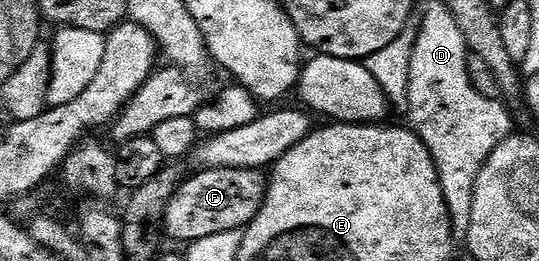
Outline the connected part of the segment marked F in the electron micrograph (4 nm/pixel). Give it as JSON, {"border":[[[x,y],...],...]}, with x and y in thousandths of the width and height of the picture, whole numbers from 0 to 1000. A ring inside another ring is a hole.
{"border":[[[410,644],[408,651],[371,648],[356,682],[341,678],[334,693],[328,736],[314,766],[310,808],[302,831],[302,877],[308,908],[325,927],[353,935],[365,920],[380,920],[380,904],[403,904],[403,889],[427,881],[449,885],[477,828],[495,747],[497,686],[488,651],[442,651],[440,644]]]}

